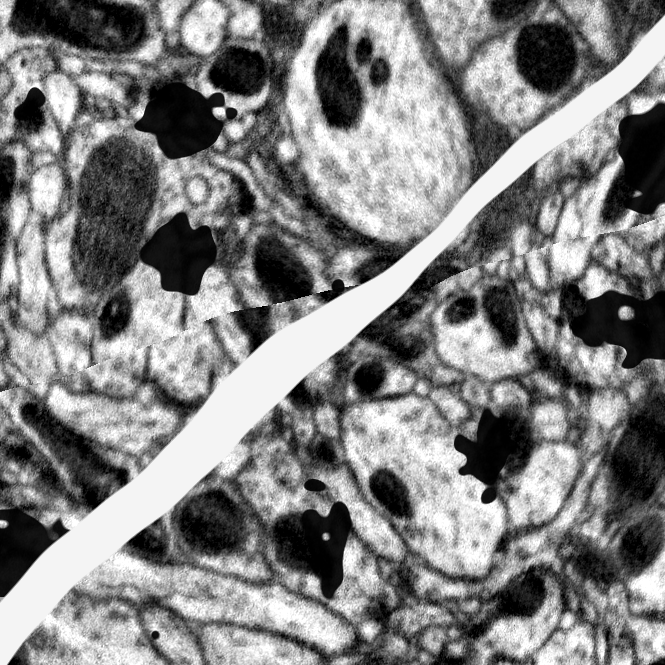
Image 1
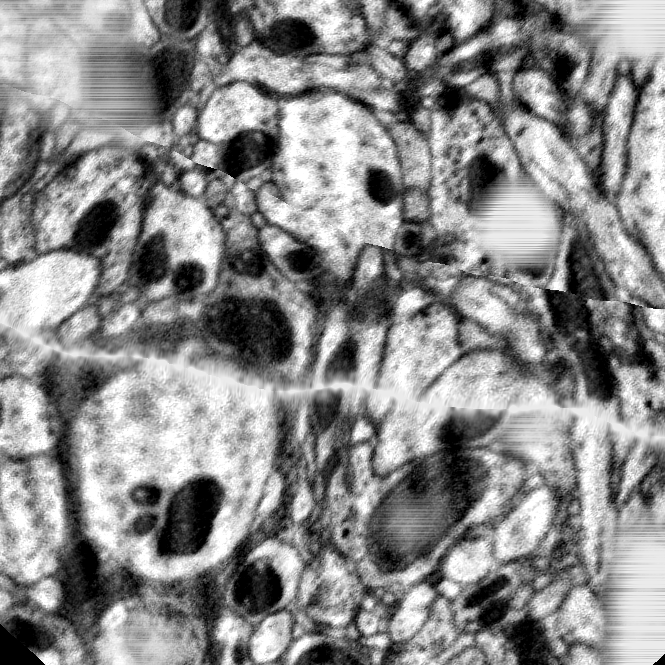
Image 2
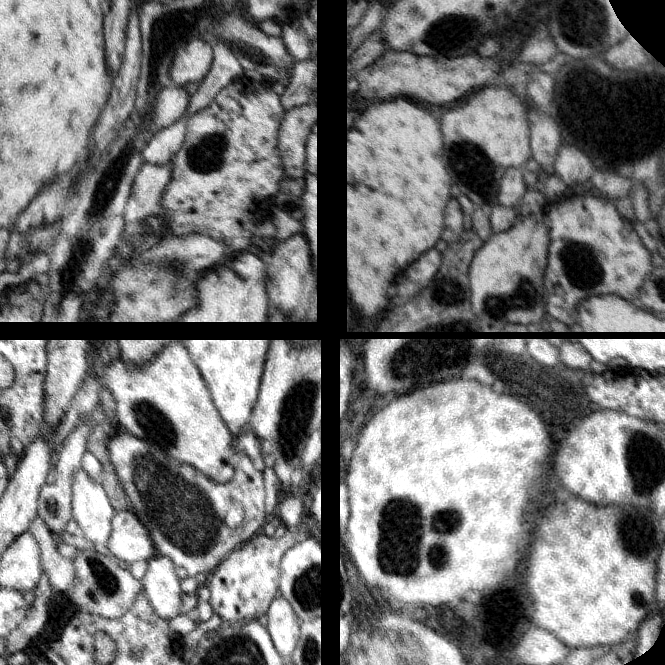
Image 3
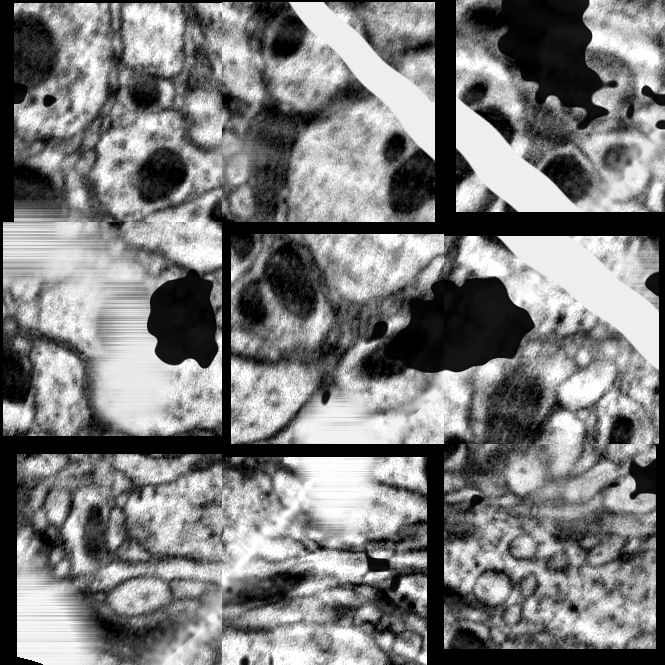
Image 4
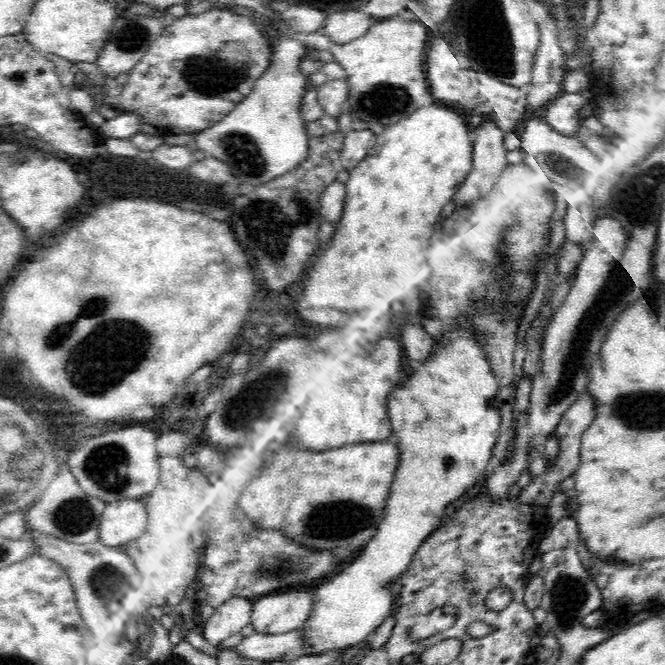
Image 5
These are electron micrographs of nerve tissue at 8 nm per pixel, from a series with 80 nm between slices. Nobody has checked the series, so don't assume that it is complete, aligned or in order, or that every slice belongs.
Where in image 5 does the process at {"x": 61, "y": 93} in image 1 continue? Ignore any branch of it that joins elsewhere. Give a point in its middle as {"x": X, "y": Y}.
{"x": 234, "y": 615}

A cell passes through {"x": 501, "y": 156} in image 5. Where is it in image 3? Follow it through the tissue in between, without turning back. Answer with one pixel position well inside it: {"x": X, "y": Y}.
{"x": 299, "y": 121}

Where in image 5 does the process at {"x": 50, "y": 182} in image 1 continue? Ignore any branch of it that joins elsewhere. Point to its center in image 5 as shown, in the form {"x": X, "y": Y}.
{"x": 285, "y": 612}

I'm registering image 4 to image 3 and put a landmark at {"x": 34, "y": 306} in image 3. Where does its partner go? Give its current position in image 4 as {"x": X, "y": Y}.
{"x": 420, "y": 586}

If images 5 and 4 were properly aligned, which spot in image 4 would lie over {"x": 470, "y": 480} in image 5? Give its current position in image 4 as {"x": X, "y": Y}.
{"x": 383, "y": 538}

